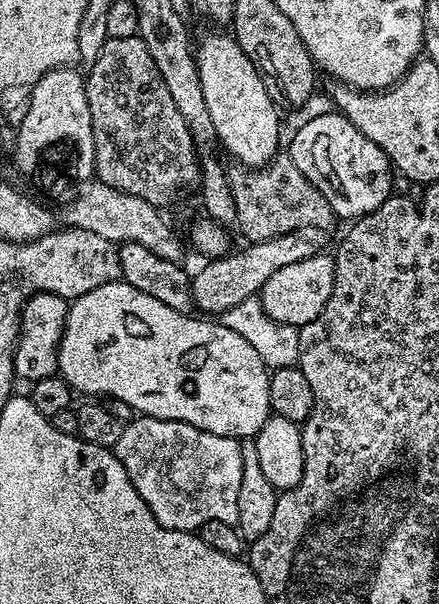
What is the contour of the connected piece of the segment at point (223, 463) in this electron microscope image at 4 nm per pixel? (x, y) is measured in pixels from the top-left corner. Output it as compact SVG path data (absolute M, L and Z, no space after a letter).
M139 415L124 426L113 450L129 481L133 481L137 493L141 493L145 505L149 505L153 517L162 527L195 533L201 525L205 525L205 521L225 521L232 525L237 521L237 493L241 490L243 472L238 439L197 429L180 419L158 419L152 415Z

